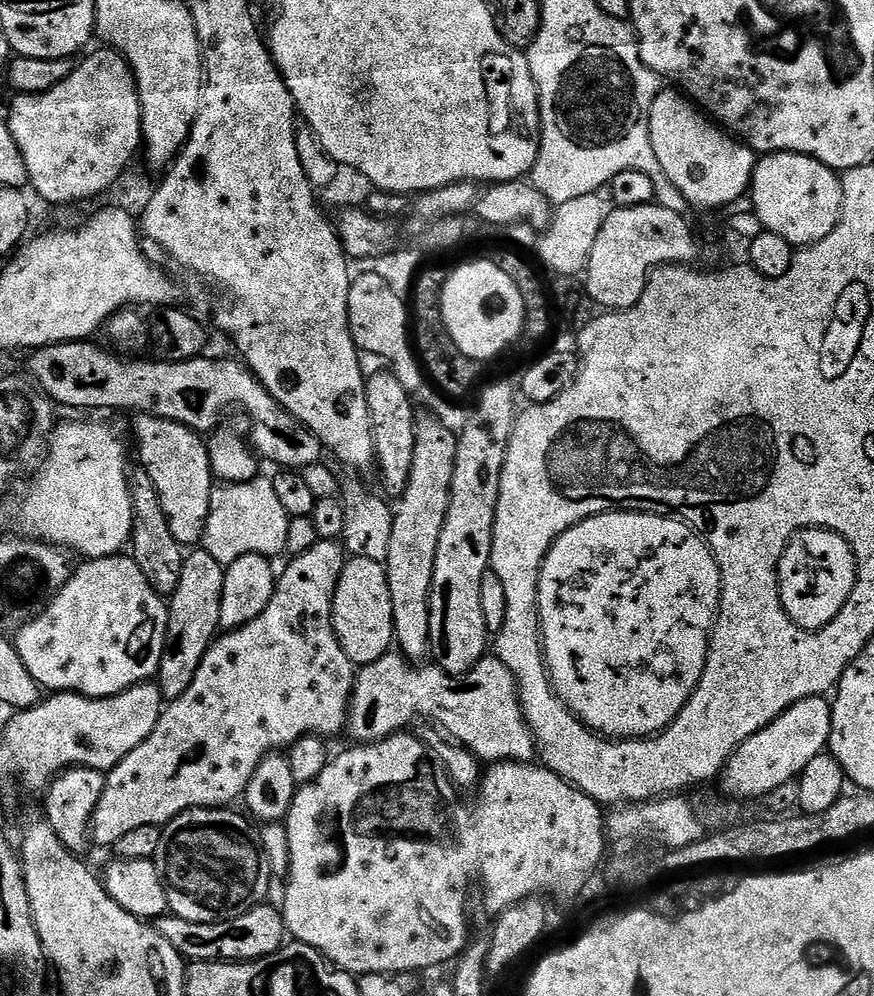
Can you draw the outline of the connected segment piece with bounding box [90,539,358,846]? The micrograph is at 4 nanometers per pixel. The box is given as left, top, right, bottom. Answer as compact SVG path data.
M317 539L316 544L310 546L310 550L306 550L306 554L291 557L287 561L289 564L285 566L284 573L282 571L279 573L276 582L276 593L270 598L266 610L262 610L262 614L258 614L258 618L254 618L249 624L225 631L223 634L217 635L216 639L212 641L202 658L202 666L198 666L198 674L194 674L194 682L190 682L186 694L182 694L177 700L171 701L161 711L160 720L154 726L150 738L146 738L146 742L142 742L134 751L126 754L126 758L122 758L107 773L104 781L104 793L98 802L98 806L92 811L90 840L93 845L108 844L108 846L115 846L118 838L130 834L130 830L138 830L138 826L150 826L151 824L163 826L188 808L222 808L235 805L232 803L235 800L237 803L243 797L254 770L258 770L258 766L265 756L275 753L277 750L287 749L294 742L302 739L303 736L313 735L329 738L328 736L336 736L339 732L341 735L345 731L348 722L348 701L352 698L352 687L356 684L358 668L342 650L332 625L334 594L338 586L338 578L342 574L346 563L346 555L344 556L343 550L339 548L340 546L334 540Z

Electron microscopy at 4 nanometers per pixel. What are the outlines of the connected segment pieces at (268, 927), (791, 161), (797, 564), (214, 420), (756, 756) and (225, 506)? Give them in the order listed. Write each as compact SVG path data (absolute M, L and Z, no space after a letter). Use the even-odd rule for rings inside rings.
M261 902L233 920L223 920L217 924L195 924L182 918L165 914L155 921L155 928L178 950L178 954L188 962L215 960L217 962L247 962L263 960L285 947L286 929L284 914L279 907L271 908L268 902Z
M770 152L761 155L752 175L751 211L769 232L786 238L794 246L822 242L842 214L842 186L840 176L809 156L793 152Z
M802 528L788 541L780 559L780 598L784 601L784 613L805 632L819 632L846 606L856 585L856 555L854 550L836 532L829 528Z
M73 342L52 344L48 348L35 349L29 355L32 357L28 360L28 368L32 371L31 379L38 385L40 391L57 405L65 404L68 408L129 408L132 414L173 420L182 426L191 428L197 434L216 432L221 427L220 419L223 418L224 412L237 408L238 411L248 415L246 440L261 461L269 460L270 463L277 464L275 467L280 470L303 470L312 464L321 463L322 445L320 440L312 435L303 424L298 423L276 401L239 359L207 360L207 355L201 354L194 360L183 360L182 362L155 358L149 358L149 360L128 358L125 359L128 361L123 364L120 361L123 359L119 355L113 354L107 347L104 348L95 348L92 342Z
M811 696L787 708L773 724L768 724L733 752L719 777L721 784L732 796L767 797L778 786L796 780L810 758L827 749L832 729L832 704L824 696Z
M259 474L244 484L213 487L202 548L219 564L227 566L246 554L276 558L276 555L284 552L290 518L286 510L282 510L278 494L274 494L271 479L264 476Z

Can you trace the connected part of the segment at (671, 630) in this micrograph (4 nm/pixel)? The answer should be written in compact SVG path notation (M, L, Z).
M604 512L601 516L591 516L588 520L582 521L581 524L575 524L573 528L567 528L552 543L551 550L544 555L544 562L540 565L540 585L536 597L540 607L540 638L544 650L544 662L548 665L548 678L551 680L553 688L556 689L556 695L586 727L605 738L651 738L676 721L678 714L688 705L688 699L696 693L696 688L700 685L700 679L708 661L708 637L712 635L716 609L720 606L720 571L716 565L716 559L712 557L712 551L708 549L707 540L700 533L688 527L682 520L670 516L651 516L648 512Z

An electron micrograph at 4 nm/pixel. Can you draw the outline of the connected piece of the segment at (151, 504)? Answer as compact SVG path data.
M143 470L133 471L128 489L132 495L130 555L138 562L142 574L146 574L146 582L150 582L153 590L165 598L171 597L182 574L185 553L174 538L174 534L170 534L170 526L166 526L166 514L162 514L162 502L158 498L158 490L154 490L154 482L150 482L148 473Z

